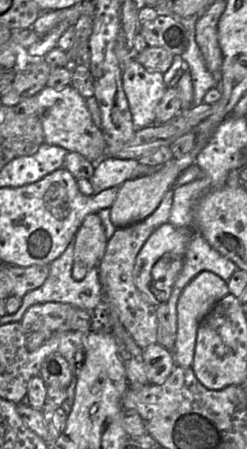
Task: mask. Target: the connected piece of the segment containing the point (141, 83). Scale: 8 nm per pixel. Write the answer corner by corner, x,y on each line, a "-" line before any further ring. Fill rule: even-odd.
131,59
122,68
122,85
135,129
152,125
156,108
167,89
163,74
149,71

